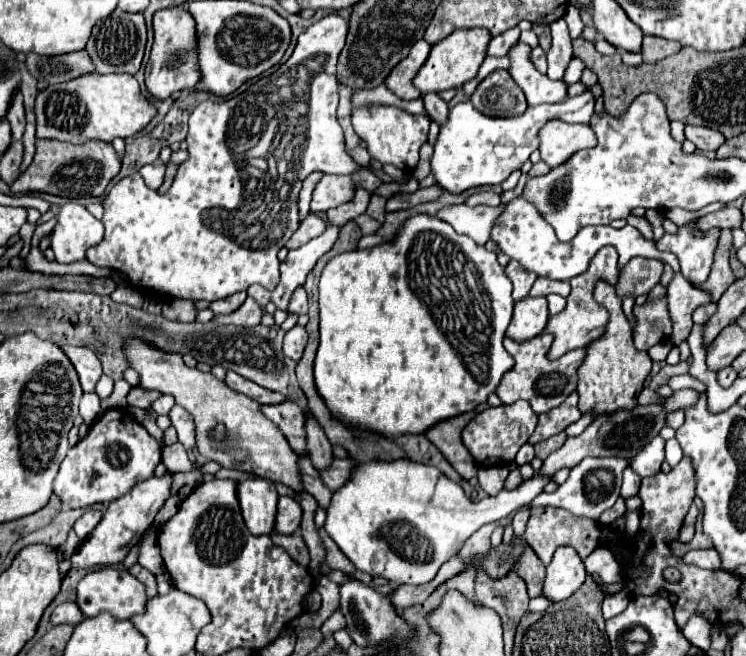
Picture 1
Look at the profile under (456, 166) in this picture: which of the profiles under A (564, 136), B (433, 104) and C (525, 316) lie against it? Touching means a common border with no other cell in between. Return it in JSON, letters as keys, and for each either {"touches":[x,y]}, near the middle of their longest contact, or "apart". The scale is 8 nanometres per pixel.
{"A":{"touches":[560,120]},"B":{"touches":[445,118]},"C":"apart"}

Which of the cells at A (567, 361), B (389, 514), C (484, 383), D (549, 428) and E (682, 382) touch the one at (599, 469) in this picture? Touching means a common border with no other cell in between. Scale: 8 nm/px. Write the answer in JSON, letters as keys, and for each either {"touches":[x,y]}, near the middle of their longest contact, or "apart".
{"A":"apart","B":{"touches":[535,497]},"C":"apart","D":"apart","E":"apart"}

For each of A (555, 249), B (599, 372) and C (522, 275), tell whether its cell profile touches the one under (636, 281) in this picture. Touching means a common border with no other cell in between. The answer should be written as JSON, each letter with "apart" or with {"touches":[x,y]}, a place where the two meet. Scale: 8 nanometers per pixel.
{"A":{"touches":[642,257]},"B":{"touches":[617,293]},"C":"apart"}

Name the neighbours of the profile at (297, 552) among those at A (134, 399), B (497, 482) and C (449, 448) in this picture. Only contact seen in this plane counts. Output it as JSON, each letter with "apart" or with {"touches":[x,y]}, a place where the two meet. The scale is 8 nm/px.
{"A":"apart","B":"apart","C":"apart"}

